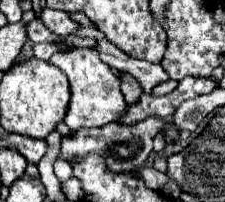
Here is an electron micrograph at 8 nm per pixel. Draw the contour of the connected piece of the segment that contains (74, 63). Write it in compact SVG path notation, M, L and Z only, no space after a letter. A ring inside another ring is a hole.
M70 47L70 51L58 51L50 57L50 63L60 67L70 81L72 97L70 97L70 107L66 111L64 123L72 131L80 127L102 127L116 121L122 115L126 101L122 99L118 77L112 73L112 69L100 59L100 55L92 47L90 49Z

